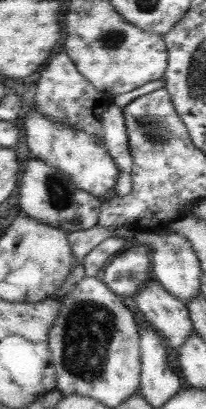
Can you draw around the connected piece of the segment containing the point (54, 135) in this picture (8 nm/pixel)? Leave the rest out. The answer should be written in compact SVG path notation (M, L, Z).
M34 109L26 112L24 118L24 142L28 147L28 152L31 156L53 166L60 172L68 175L68 178L78 187L78 190L83 190L92 196L103 198L108 190L113 186L117 179L117 171L115 162L112 157L106 152L102 141L97 140L93 134L86 134L84 130L78 130L77 128L70 128L63 122L53 122L49 118L42 116Z

